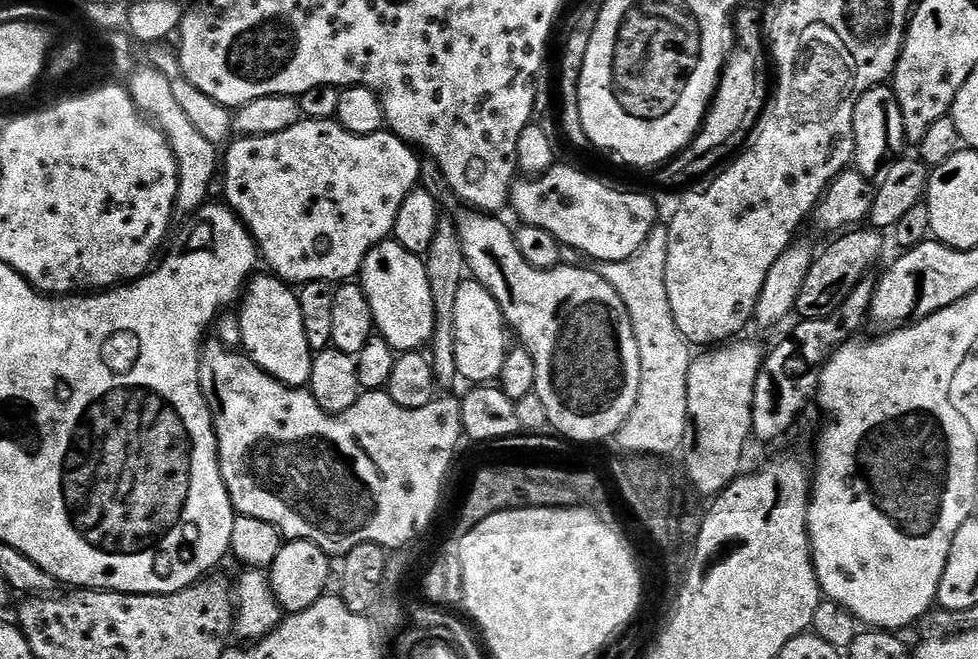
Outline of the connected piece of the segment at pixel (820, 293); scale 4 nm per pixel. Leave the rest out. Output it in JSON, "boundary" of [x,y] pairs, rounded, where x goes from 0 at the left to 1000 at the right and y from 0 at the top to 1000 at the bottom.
{"boundary":[[[879,343],[856,357],[856,364],[843,382],[840,379],[829,404],[816,449],[815,478],[823,486],[838,486],[855,473],[869,440],[873,440],[873,434],[877,434],[877,428],[889,417],[888,407],[895,404],[896,393],[904,376],[904,364],[900,358],[903,357],[899,351],[888,343]]]}

